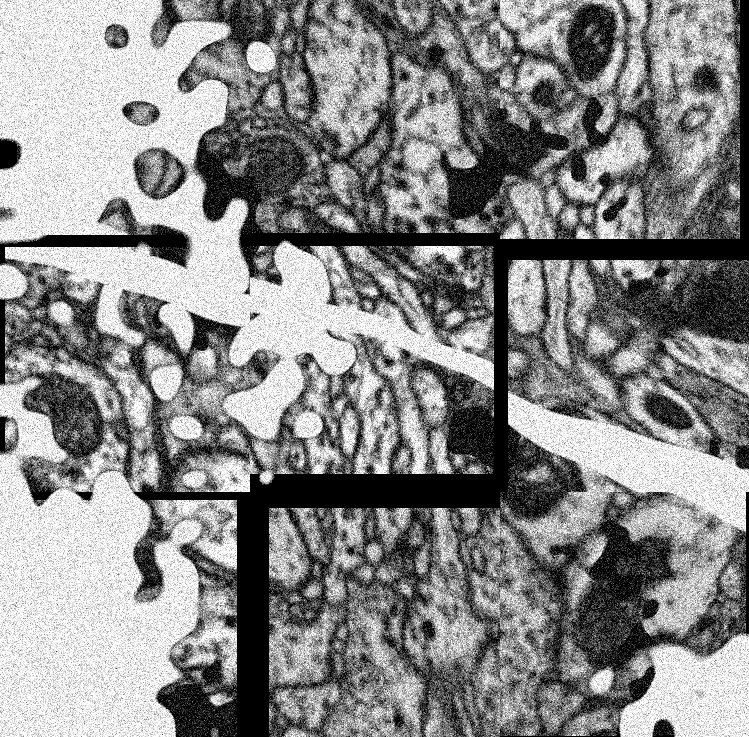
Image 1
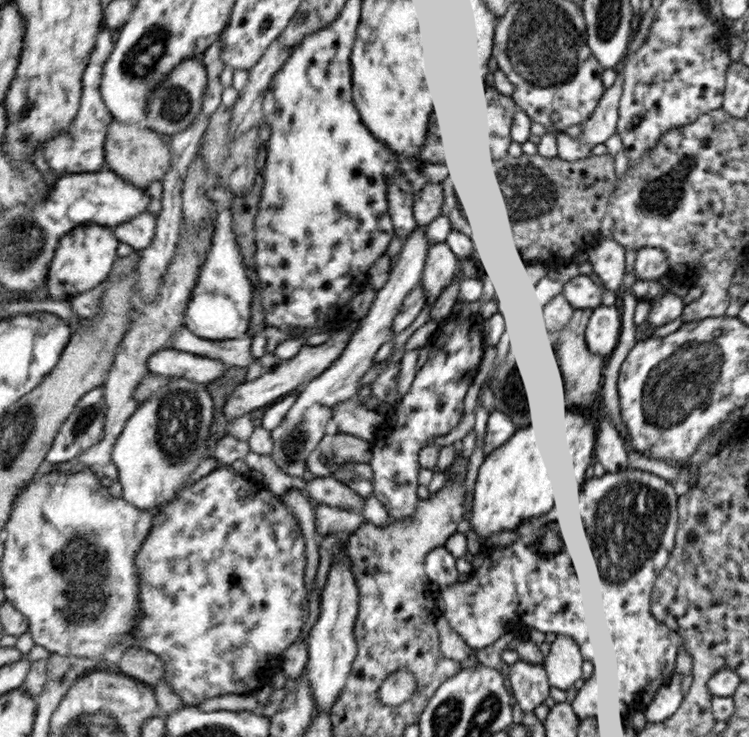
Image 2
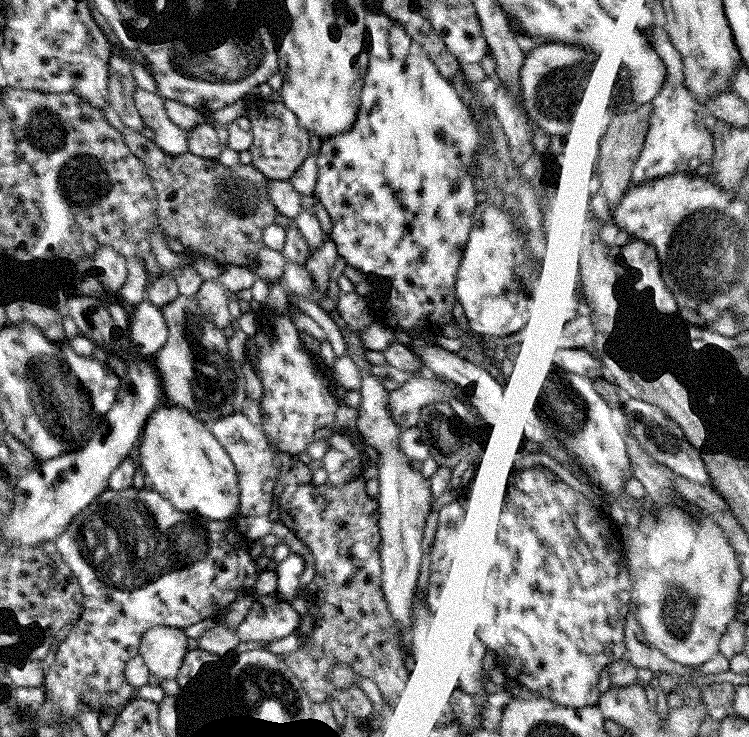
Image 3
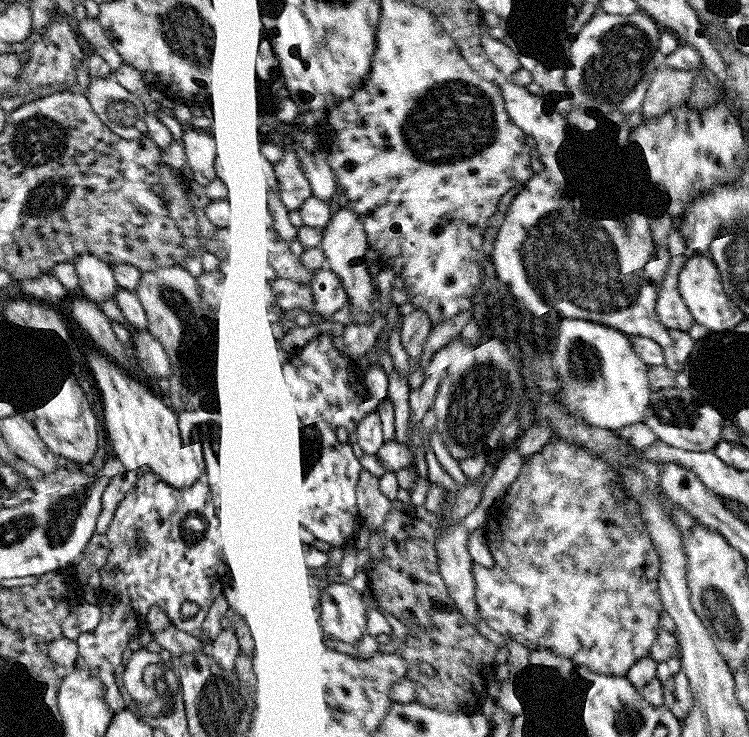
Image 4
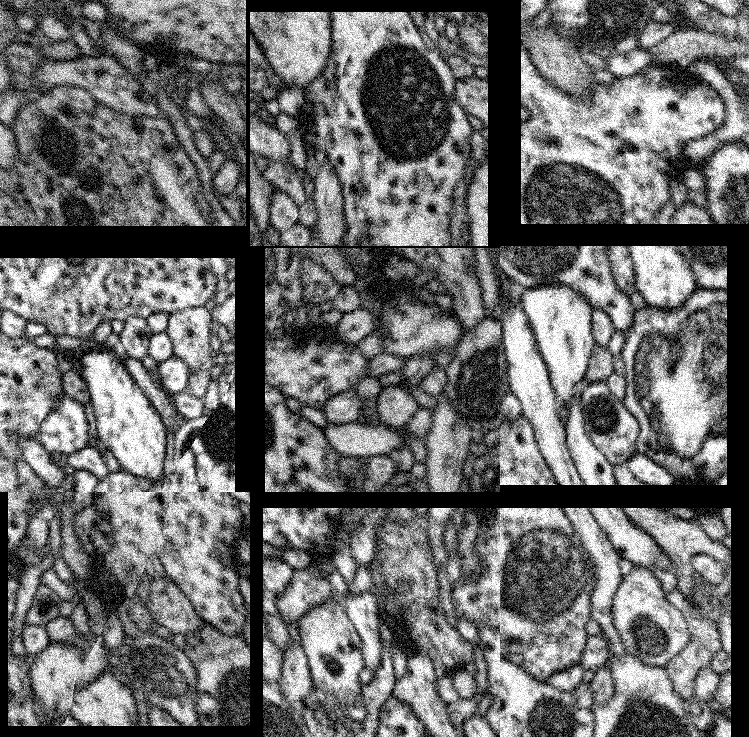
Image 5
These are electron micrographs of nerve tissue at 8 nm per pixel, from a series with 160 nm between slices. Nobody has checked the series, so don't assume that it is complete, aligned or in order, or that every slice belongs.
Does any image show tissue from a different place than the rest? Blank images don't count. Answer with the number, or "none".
none

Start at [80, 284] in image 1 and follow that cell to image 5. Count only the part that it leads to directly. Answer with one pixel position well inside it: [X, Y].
[136, 335]

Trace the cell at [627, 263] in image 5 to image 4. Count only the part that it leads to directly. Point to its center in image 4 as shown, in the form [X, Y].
[673, 315]

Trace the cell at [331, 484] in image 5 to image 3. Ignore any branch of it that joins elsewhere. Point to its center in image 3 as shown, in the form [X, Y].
[258, 473]

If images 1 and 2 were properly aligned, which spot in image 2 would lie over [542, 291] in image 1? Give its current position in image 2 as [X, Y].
[199, 299]

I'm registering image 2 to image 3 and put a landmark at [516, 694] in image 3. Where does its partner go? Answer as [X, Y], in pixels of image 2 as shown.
[261, 690]

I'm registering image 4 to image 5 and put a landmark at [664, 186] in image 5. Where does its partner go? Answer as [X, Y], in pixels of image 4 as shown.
[661, 251]

